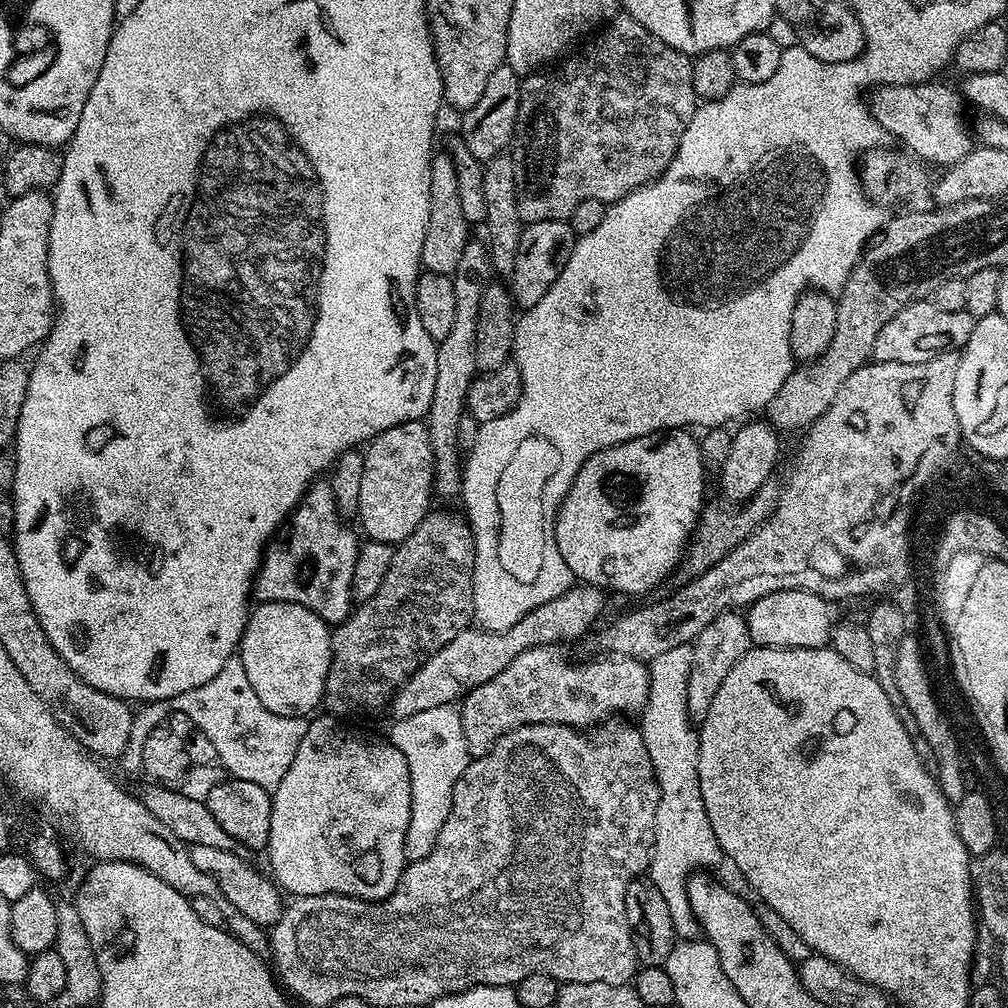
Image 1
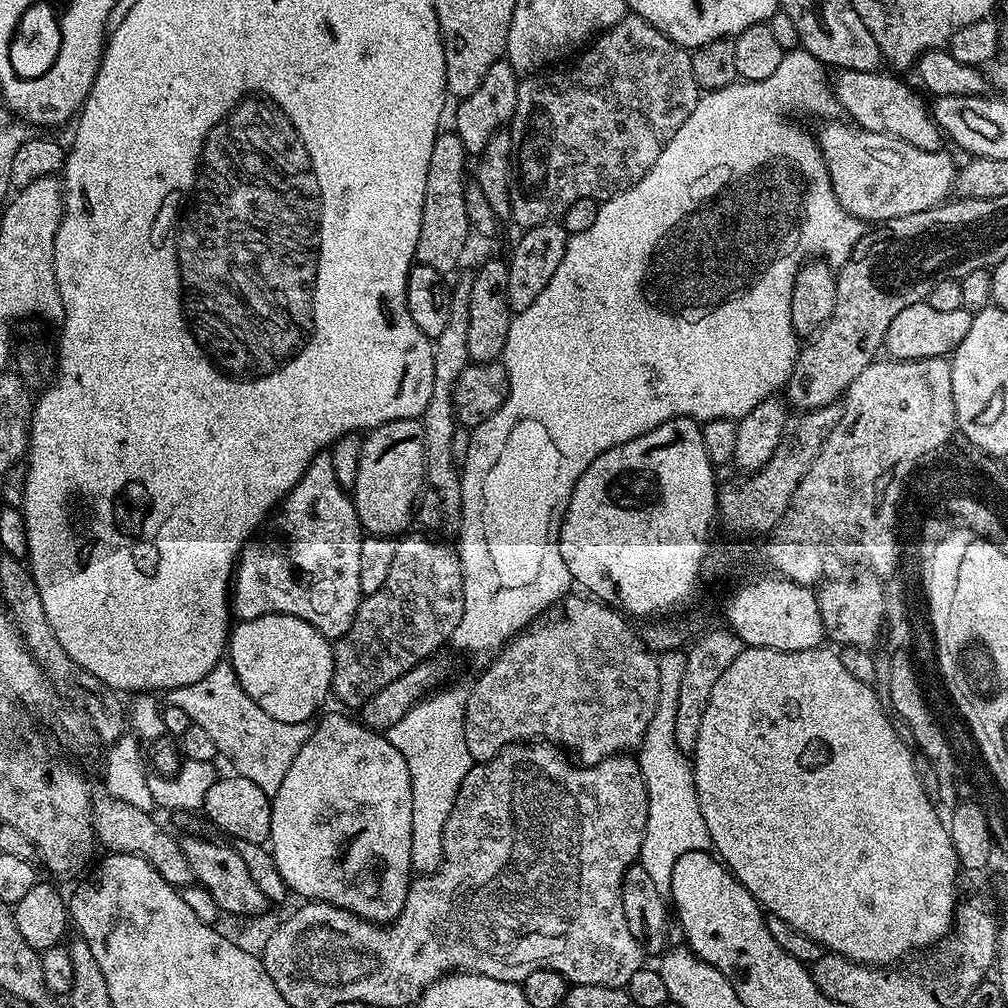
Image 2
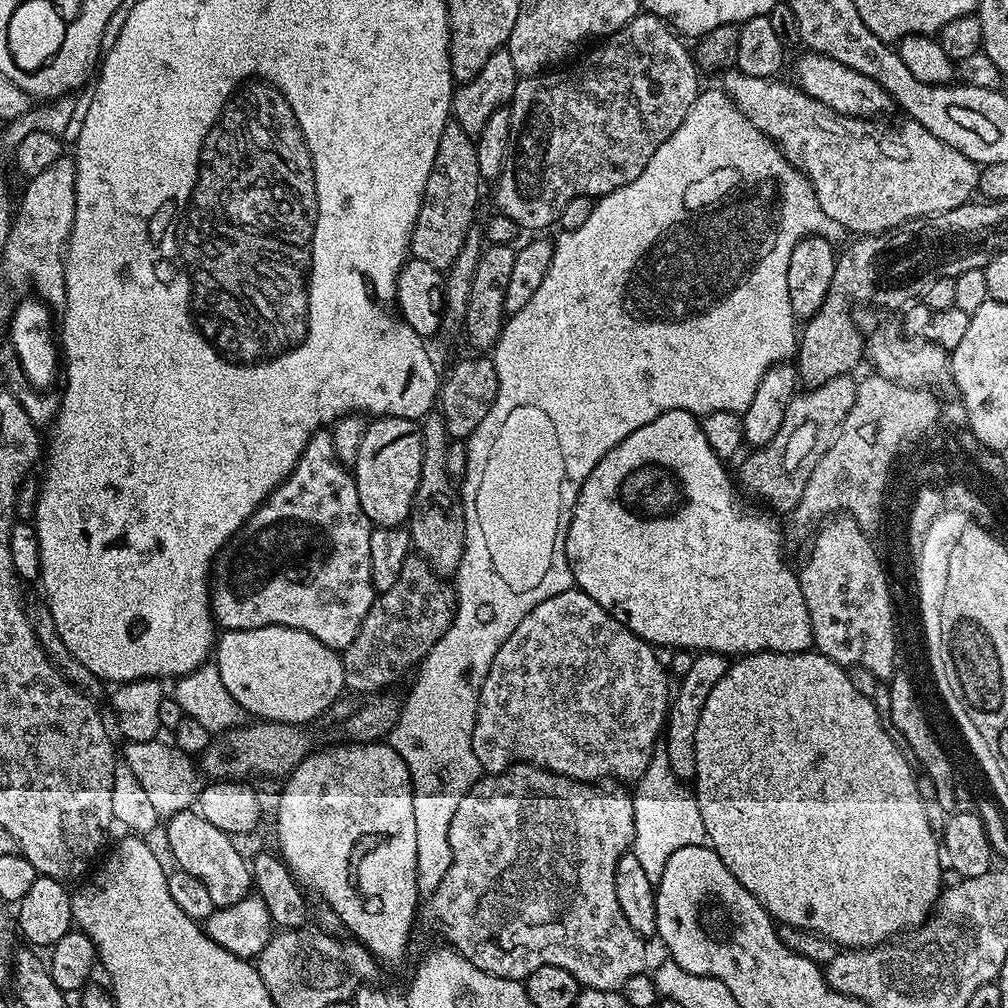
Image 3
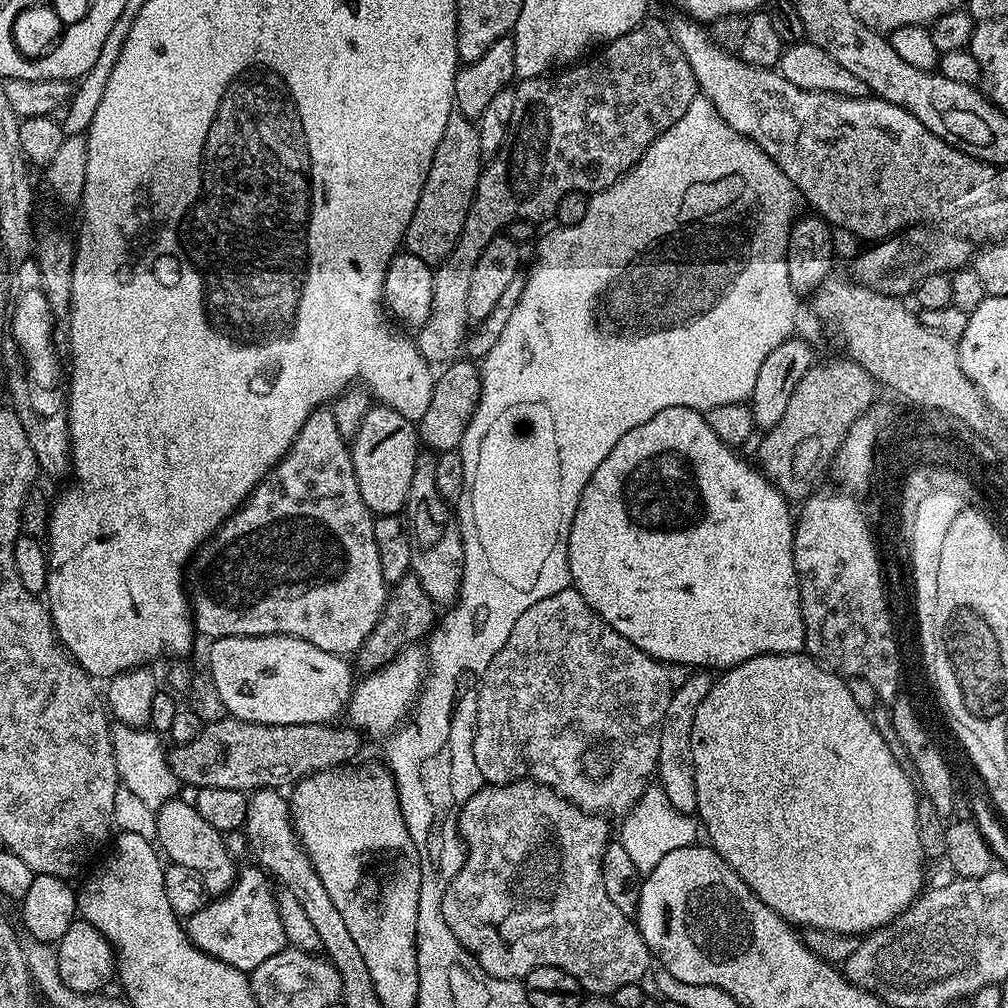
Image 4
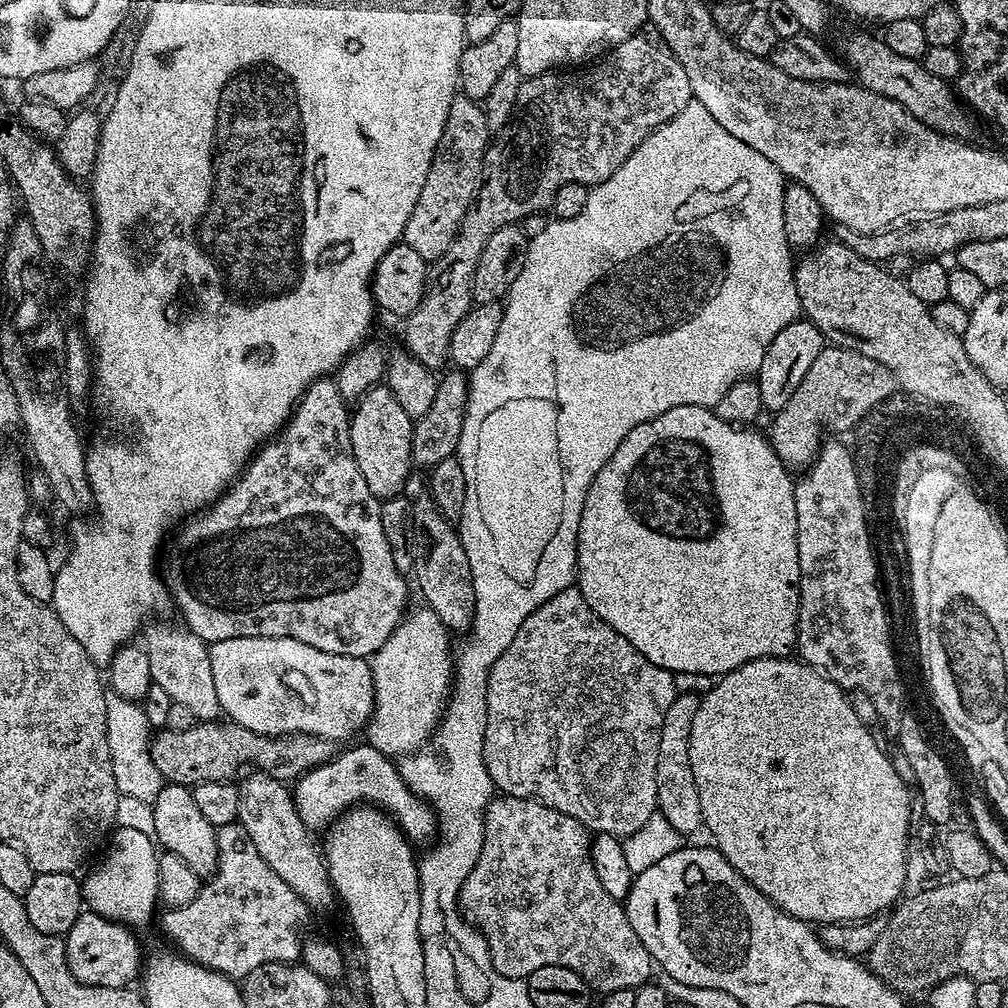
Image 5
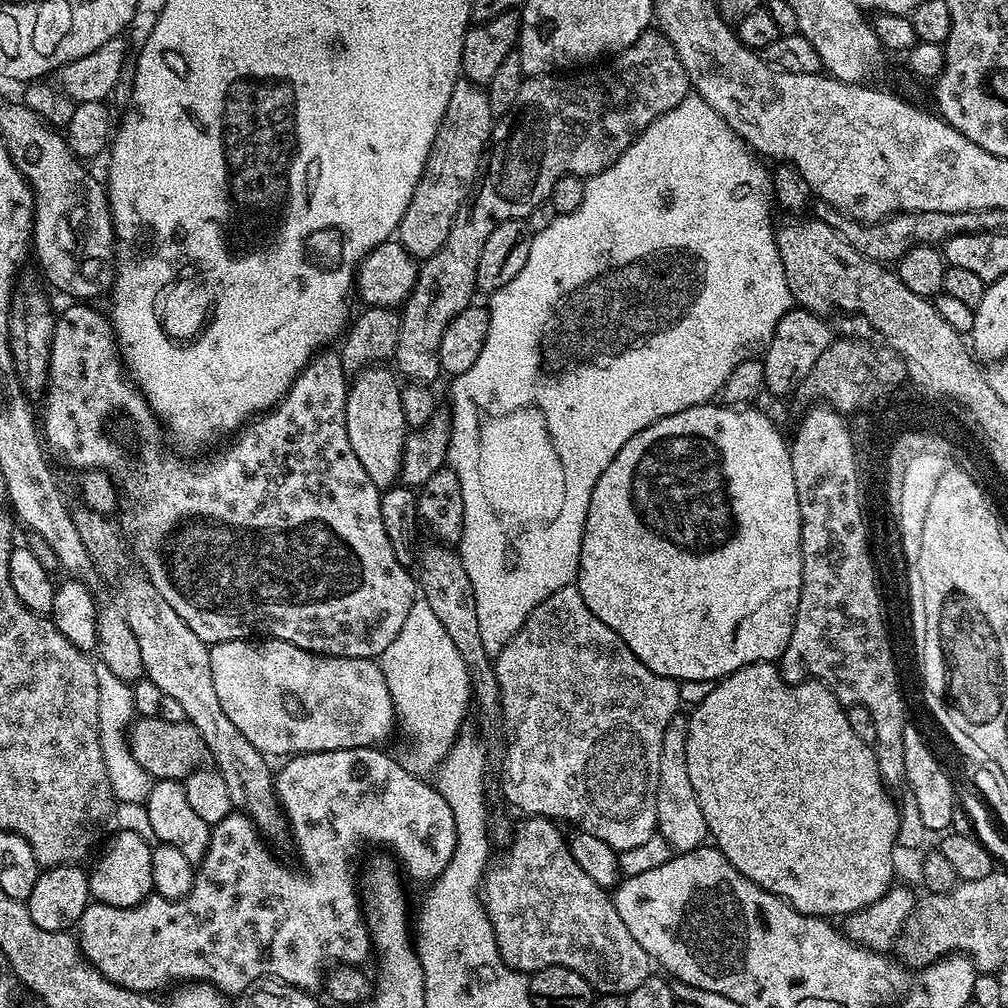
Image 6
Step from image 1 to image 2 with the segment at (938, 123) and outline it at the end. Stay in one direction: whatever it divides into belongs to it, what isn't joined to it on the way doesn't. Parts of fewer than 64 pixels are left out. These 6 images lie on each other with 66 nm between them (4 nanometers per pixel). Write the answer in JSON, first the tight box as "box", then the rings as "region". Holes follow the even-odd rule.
{"box":[834,68,942,150],"region":[[[849,68],[837,71],[834,76],[837,105],[843,112],[845,110],[857,128],[865,128],[868,132],[888,132],[922,150],[939,149],[942,133],[931,114],[929,101],[924,101],[914,89],[884,71],[859,72]]]}

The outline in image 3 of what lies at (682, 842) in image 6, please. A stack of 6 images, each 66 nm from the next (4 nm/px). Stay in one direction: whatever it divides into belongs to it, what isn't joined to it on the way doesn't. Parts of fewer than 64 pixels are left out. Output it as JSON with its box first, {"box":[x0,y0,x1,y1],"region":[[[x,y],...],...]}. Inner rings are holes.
{"box":[662,652,729,782],"region":[[[701,652],[695,657],[696,661],[688,668],[688,673],[680,680],[680,685],[675,685],[674,695],[668,706],[668,718],[664,721],[662,733],[662,751],[670,762],[670,770],[682,782],[692,782],[696,779],[696,755],[694,754],[694,734],[698,734],[698,718],[702,718],[702,706],[706,706],[706,698],[710,698],[710,690],[718,686],[718,682],[726,674],[729,661],[721,656],[719,652]]]}

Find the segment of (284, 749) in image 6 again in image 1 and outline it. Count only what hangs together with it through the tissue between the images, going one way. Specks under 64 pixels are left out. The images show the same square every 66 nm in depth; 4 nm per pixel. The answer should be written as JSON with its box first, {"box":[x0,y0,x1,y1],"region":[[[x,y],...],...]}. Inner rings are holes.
{"box":[238,603,332,717],"region":[[[257,603],[240,636],[238,655],[254,693],[267,710],[276,715],[307,717],[321,707],[332,661],[332,634],[329,625],[306,606]]]}

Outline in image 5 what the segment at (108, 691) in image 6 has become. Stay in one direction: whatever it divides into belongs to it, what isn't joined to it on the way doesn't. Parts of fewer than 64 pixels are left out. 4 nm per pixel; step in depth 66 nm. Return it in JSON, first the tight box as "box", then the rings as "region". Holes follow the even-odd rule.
{"box":[106,694,166,804],"region":[[[115,694],[107,695],[106,732],[115,785],[118,786],[121,796],[152,804],[166,781],[150,758],[152,729],[146,719],[144,708],[137,701],[122,699]]]}

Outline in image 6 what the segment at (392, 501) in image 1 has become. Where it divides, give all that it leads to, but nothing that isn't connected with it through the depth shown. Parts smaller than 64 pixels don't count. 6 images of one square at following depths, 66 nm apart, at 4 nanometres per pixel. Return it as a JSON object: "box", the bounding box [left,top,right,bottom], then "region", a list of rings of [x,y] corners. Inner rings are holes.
{"box":[346,366,410,490],"region":[[[388,366],[364,368],[351,379],[346,398],[346,430],[350,434],[350,446],[354,446],[358,462],[362,462],[362,470],[370,474],[370,482],[381,490],[393,487],[400,479],[404,438],[410,431],[400,397],[402,384],[397,373],[393,369],[392,372]]]}

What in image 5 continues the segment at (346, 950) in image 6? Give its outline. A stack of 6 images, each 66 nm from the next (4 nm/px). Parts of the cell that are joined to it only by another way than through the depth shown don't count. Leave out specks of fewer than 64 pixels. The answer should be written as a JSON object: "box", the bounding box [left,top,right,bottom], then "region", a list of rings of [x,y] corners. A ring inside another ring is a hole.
{"box":[63,742,438,988],"region":[[[367,742],[345,752],[343,749],[329,764],[318,766],[301,776],[294,784],[294,799],[302,822],[309,830],[327,829],[337,816],[360,805],[387,810],[393,821],[399,824],[401,832],[412,842],[426,839],[438,828],[436,813],[408,789],[399,767]],[[240,823],[216,829],[216,841],[218,862],[214,875],[201,887],[198,898],[194,898],[190,906],[169,908],[163,913],[165,934],[193,964],[201,964],[223,976],[243,978],[258,970],[258,966],[299,961],[302,947],[300,931],[310,917],[308,905],[294,894],[294,890],[290,890],[290,886],[286,886],[286,882],[282,882],[282,878],[278,878],[278,874],[274,874],[274,870],[270,870],[270,866],[266,866],[266,862],[262,862],[262,854],[258,854],[254,842],[250,842],[250,834],[246,834]],[[91,910],[81,911],[79,918],[70,926],[67,936],[63,937],[66,966],[78,982],[86,986],[110,986],[126,988],[132,979],[142,972],[140,944],[136,941],[137,933],[126,924],[102,918]]]}

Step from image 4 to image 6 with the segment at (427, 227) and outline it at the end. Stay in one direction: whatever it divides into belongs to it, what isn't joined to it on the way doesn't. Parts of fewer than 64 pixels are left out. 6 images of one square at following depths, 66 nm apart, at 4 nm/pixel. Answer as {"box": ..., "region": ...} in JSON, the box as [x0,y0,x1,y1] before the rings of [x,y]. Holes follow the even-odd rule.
{"box":[398,80,494,261],"region":[[[457,80],[454,90],[450,90],[450,102],[446,102],[446,114],[442,114],[442,122],[434,134],[434,142],[430,146],[430,154],[422,170],[422,178],[410,198],[410,206],[406,206],[406,214],[402,214],[402,222],[398,229],[401,246],[416,257],[417,261],[429,260],[431,256],[438,254],[438,250],[442,250],[458,210],[468,203],[476,186],[476,178],[480,175],[480,165],[492,139],[493,123],[494,117],[490,110],[487,91],[473,80]]]}

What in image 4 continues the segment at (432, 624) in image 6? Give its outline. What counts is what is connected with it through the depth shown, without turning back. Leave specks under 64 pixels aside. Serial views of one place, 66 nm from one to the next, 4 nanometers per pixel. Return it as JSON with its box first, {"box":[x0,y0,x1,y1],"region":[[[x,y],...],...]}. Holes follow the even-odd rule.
{"box":[348,648,428,740],"region":[[[404,648],[390,663],[367,673],[364,681],[359,681],[353,687],[348,707],[348,722],[351,727],[360,729],[366,736],[368,734],[372,738],[382,740],[390,736],[407,719],[419,699],[419,692],[427,675],[428,660],[425,651],[419,648]]]}

